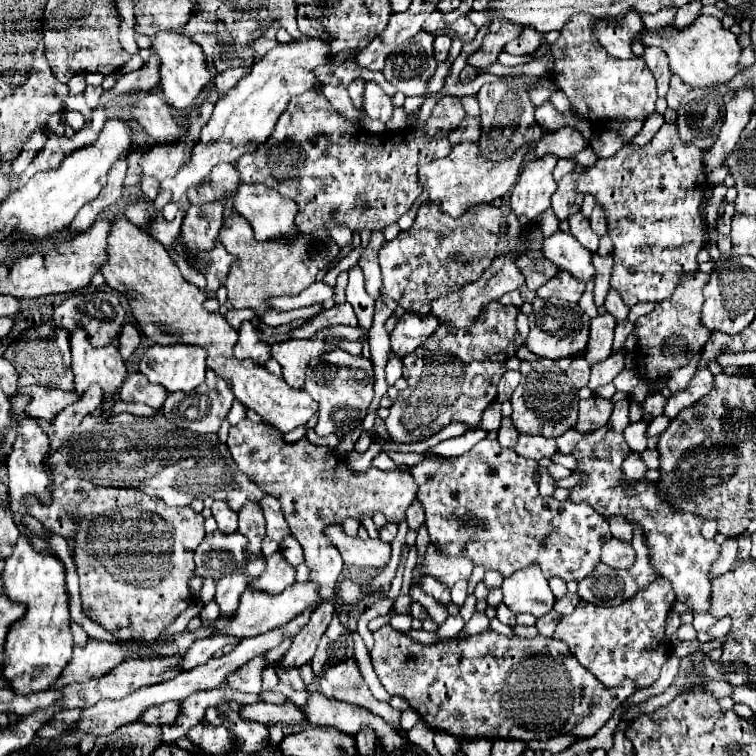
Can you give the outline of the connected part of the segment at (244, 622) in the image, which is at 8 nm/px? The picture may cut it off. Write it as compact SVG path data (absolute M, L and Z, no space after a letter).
M312 581L292 583L282 593L276 593L276 595L268 595L266 591L252 591L248 587L244 591L244 595L240 597L240 605L238 605L236 615L232 619L218 619L216 629L218 629L218 633L234 635L238 639L262 635L264 631L280 627L280 623L292 621L296 615L300 615L300 611L306 611L308 607L316 607L316 605L324 603L324 599L320 599L318 593L320 593L320 587L316 587L316 583L312 583Z

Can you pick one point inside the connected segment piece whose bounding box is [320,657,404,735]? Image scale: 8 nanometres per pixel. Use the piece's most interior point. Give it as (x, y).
(342, 681)

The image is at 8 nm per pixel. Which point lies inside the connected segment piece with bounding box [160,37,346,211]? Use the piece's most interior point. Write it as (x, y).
(245, 118)

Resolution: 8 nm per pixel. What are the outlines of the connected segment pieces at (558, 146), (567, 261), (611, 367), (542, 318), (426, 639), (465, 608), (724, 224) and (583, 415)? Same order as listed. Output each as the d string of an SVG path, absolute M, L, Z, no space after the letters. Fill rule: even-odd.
M560 127L554 133L544 133L540 137L540 141L534 145L534 155L542 157L542 155L556 155L560 159L570 159L574 161L576 153L582 151L588 143L582 139L582 133L576 127Z
M556 231L552 237L546 237L542 251L558 269L572 273L584 283L594 281L592 253L588 253L570 233Z
M624 349L610 355L606 361L600 361L592 367L592 375L590 375L590 381L588 381L588 387L592 391L596 391L600 385L606 385L606 383L612 383L612 379L624 369Z
M536 297L532 301L532 313L530 317L530 335L528 335L528 349L546 359L562 359L562 357L574 357L578 355L586 343L588 343L588 327L590 317L576 305L560 299L540 299ZM538 307L538 309L536 309Z
M408 629L408 637L412 637L418 643L426 643L426 645L438 641L438 635L436 633L428 633L424 629Z
M468 595L464 605L460 607L460 615L464 621L470 621L470 617L476 613L476 597L474 595Z
M728 205L728 207L726 207L726 211L720 215L720 219L718 219L718 223L716 223L716 229L718 229L718 233L720 233L720 235L728 235L728 233L730 233L732 213L734 213L734 207L732 207L732 205Z
M592 395L590 399L584 399L578 403L578 431L596 431L604 423L608 423L612 415L614 403L608 399L602 399L598 395Z

